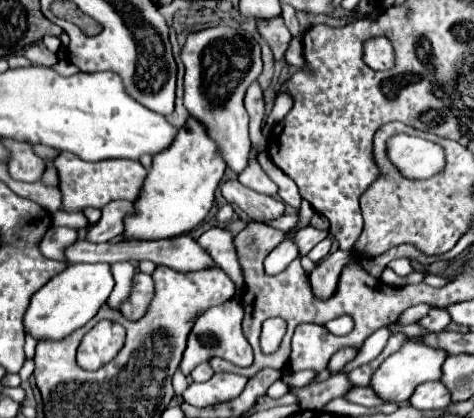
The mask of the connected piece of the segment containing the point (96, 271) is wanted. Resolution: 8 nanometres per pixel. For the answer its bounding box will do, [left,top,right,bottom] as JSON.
[25,262,115,340]

